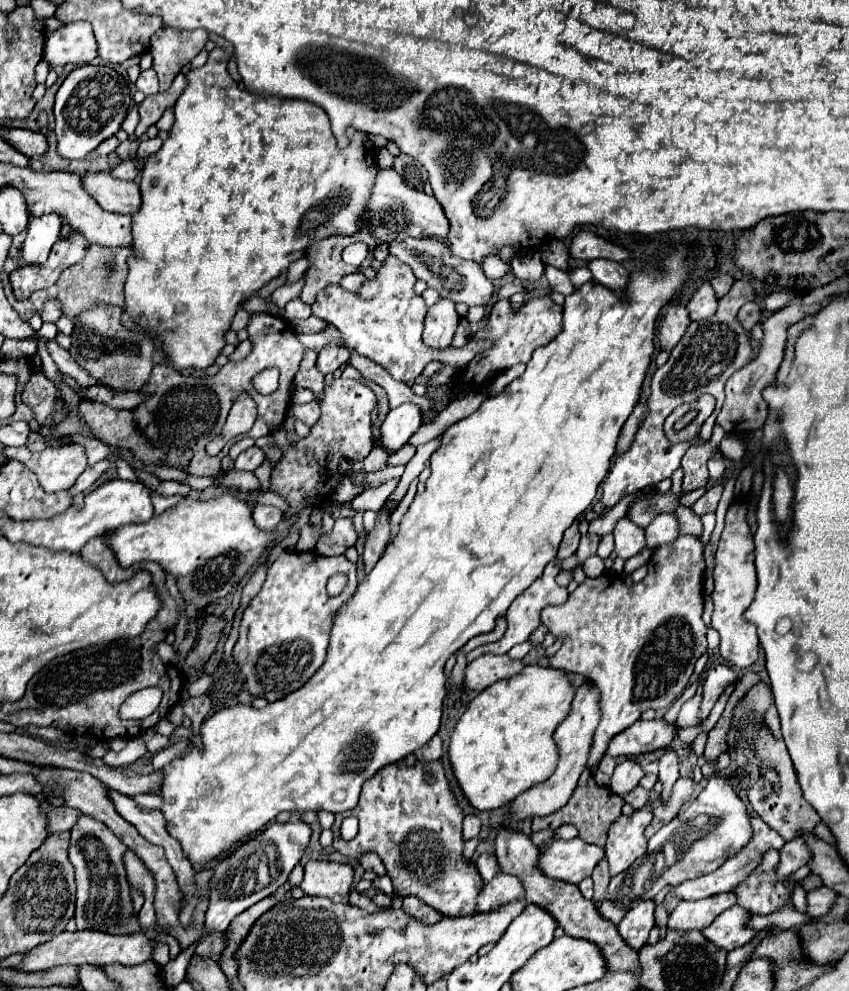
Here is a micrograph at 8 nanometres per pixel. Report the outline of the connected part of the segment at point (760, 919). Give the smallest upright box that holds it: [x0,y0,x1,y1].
[748,901,812,932]

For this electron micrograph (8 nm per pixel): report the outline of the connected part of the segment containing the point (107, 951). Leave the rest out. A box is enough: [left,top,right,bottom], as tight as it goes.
[16,930,154,972]

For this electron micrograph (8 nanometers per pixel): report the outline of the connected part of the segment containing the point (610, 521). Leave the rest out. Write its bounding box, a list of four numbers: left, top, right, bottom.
[588,496,634,536]

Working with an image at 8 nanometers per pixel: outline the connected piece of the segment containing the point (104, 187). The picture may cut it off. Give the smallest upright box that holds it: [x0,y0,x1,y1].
[82,172,140,214]

